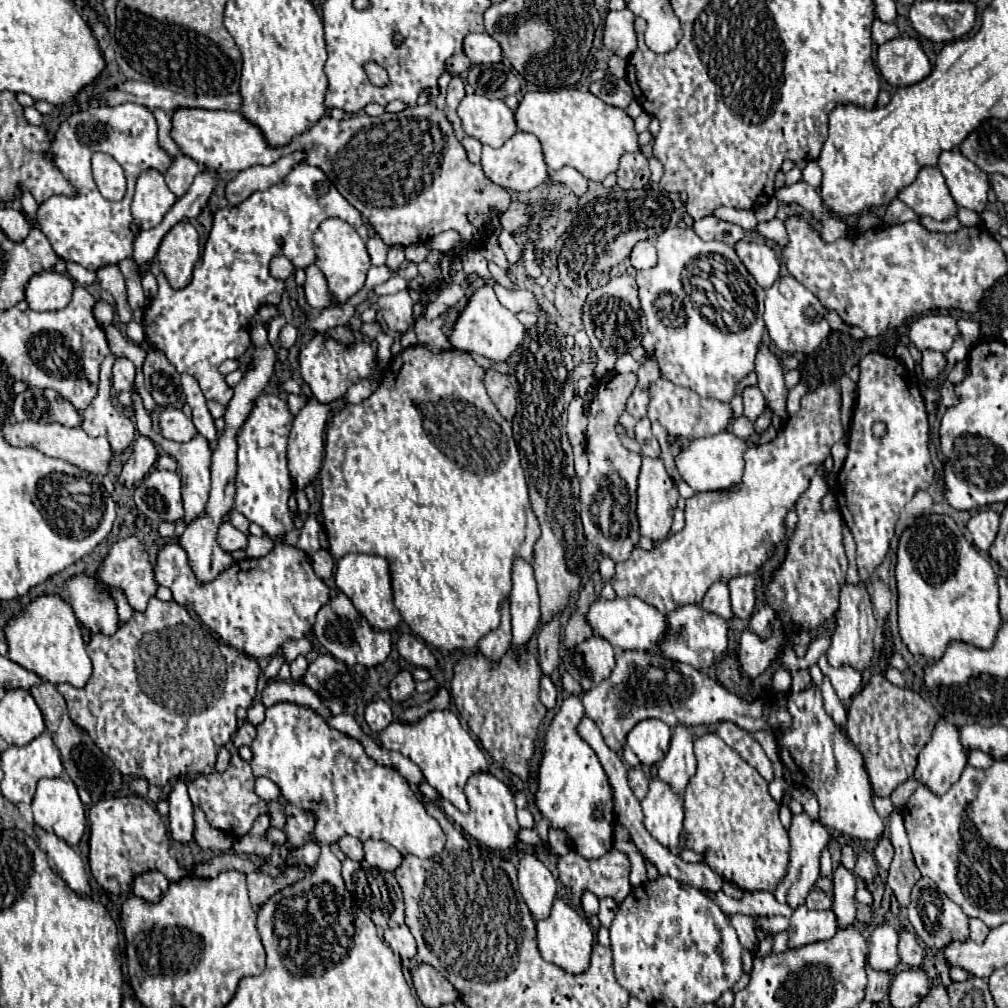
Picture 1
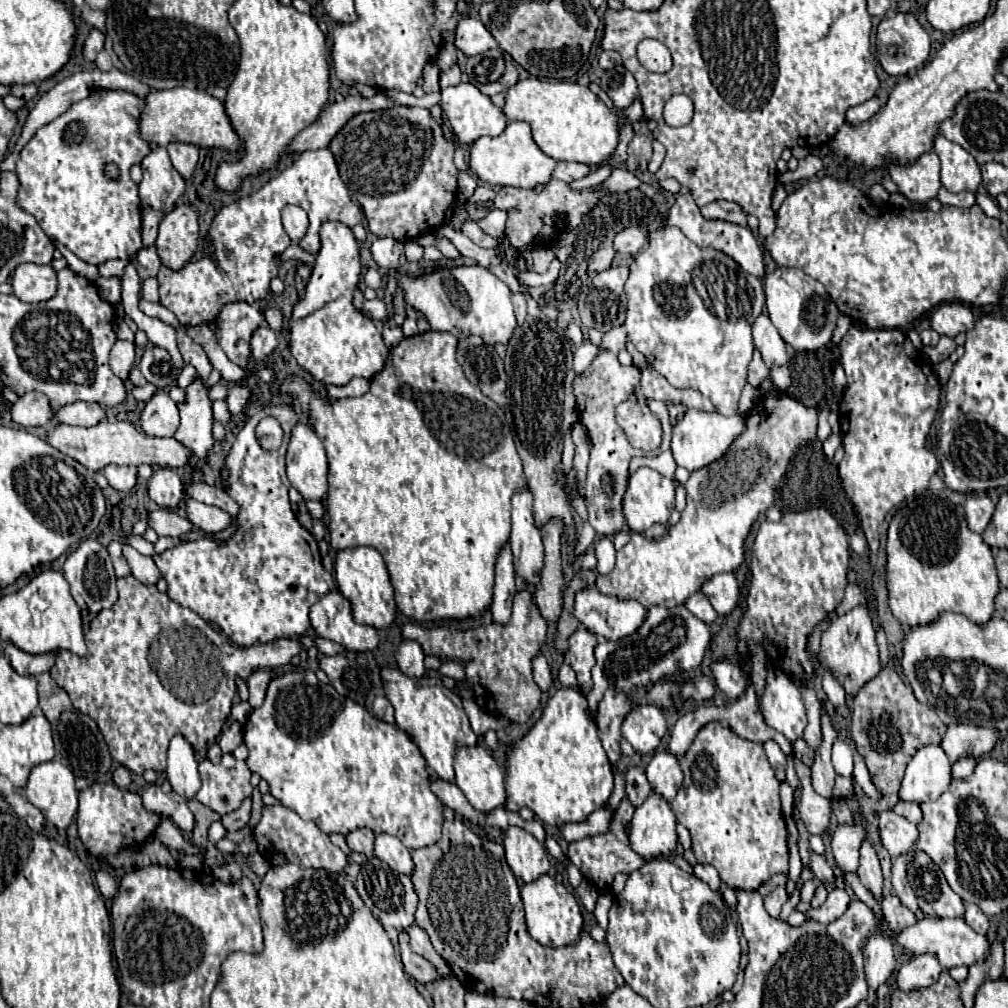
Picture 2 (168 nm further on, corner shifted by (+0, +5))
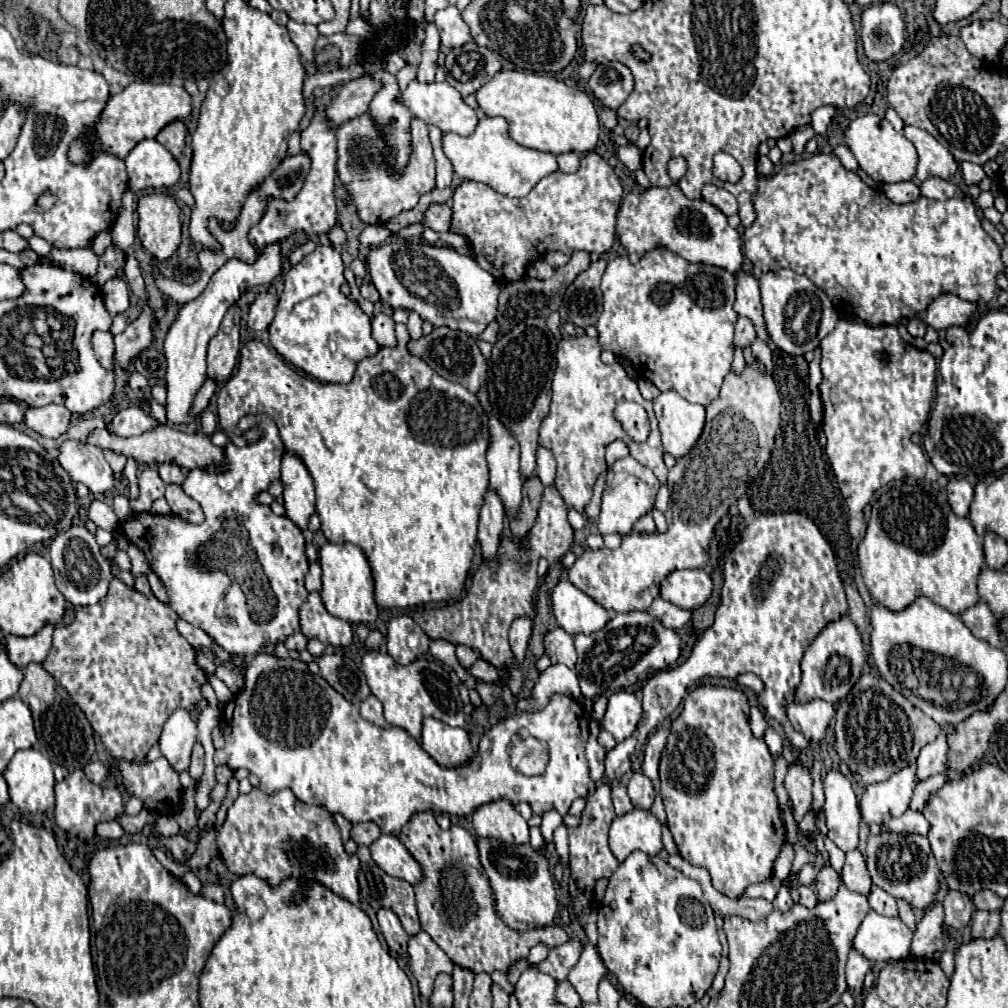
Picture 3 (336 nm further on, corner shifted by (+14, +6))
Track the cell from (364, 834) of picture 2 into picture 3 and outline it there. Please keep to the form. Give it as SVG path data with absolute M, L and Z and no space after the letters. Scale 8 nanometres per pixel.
M372 822L354 824L352 830L350 830L350 838L352 838L358 846L370 846L378 836L380 836L380 830L378 830L378 826L372 824Z

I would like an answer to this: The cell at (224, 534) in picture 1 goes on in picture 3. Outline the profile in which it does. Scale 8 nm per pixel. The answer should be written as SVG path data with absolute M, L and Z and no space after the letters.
M176 484L166 486L166 500L168 500L172 512L176 516L184 518L186 522L200 524L204 520L204 512L202 512L200 504L196 500L192 500L190 496L186 496L180 486L176 486Z

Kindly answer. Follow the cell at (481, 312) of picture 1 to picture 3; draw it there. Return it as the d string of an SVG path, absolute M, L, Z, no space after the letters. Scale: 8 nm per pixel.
M394 240L372 248L366 256L366 264L382 304L416 312L436 328L448 326L470 336L480 336L496 318L500 296L498 282L480 268L472 256L462 256L454 248Z

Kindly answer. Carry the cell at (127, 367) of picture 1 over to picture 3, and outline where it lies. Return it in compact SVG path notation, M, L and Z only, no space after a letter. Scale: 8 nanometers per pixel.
M94 332L92 334L92 346L94 346L94 354L98 358L98 362L106 368L112 370L114 368L114 340L110 332Z

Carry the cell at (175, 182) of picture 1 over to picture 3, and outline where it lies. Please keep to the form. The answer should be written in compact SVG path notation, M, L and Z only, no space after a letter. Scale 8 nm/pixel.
M172 122L168 124L158 136L156 140L174 156L180 158L182 150L184 150L184 138L186 138L186 126L182 122Z

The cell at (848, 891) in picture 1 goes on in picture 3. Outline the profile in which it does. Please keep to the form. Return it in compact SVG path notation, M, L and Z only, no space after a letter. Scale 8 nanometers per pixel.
M838 770L828 772L824 778L824 794L824 816L828 828L826 836L842 852L850 852L858 846L858 824L862 818L848 778Z

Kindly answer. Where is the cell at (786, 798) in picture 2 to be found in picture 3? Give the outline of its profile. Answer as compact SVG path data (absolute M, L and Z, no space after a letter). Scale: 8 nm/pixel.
M774 728L766 730L764 742L766 742L766 746L768 746L768 750L770 750L770 754L772 754L774 760L782 756L782 738L780 738L780 734Z

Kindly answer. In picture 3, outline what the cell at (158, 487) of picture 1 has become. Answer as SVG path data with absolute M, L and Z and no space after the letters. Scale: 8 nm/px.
M144 468L142 474L138 476L138 484L140 484L140 498L136 502L130 502L132 510L138 512L150 512L150 506L154 500L164 498L164 482L158 476L156 468Z

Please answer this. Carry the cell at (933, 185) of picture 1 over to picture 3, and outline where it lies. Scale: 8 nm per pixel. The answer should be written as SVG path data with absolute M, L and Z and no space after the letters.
M876 114L856 118L846 130L846 142L860 168L878 184L896 184L912 180L916 176L916 148L912 146L912 142L908 142L908 138L898 134L886 118L880 118Z

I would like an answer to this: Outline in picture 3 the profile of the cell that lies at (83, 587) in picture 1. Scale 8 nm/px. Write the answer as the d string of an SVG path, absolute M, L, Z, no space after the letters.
M72 526L70 530L58 534L52 540L50 564L54 570L54 578L56 578L56 588L74 606L96 604L108 592L108 584L112 580L110 564L100 554L100 546L96 544L96 538L82 526Z

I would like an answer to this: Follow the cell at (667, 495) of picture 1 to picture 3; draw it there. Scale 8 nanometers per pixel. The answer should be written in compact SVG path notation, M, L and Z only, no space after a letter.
M622 458L618 460L612 468L610 468L610 474L608 474L608 486L604 490L604 496L602 496L602 512L598 516L598 528L602 534L612 534L612 532L618 532L618 534L628 534L636 520L644 514L648 514L652 508L654 508L654 502L656 502L656 494L658 494L658 480L656 476L652 474L650 468L638 464L634 458Z

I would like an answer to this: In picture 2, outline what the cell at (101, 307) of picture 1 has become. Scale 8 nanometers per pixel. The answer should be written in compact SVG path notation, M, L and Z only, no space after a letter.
M100 277L96 285L102 299L106 299L112 305L120 303L120 277Z

